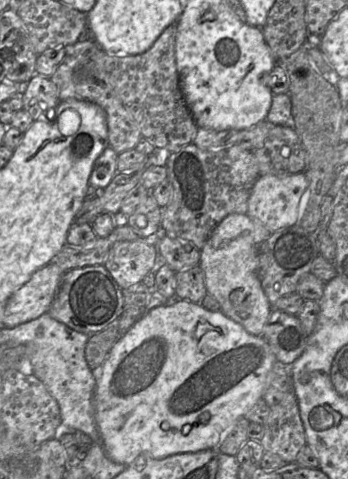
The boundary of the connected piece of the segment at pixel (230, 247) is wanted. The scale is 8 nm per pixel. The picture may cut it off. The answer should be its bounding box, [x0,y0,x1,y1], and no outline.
[200,213,273,336]

